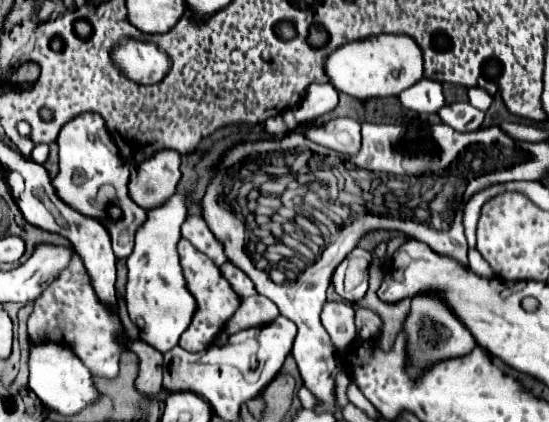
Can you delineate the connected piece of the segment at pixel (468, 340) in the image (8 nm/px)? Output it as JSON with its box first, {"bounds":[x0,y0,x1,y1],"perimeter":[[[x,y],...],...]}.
{"bounds":[404,294,476,376],"perimeter":[[[428,294],[412,298],[412,310],[404,322],[404,330],[408,332],[408,356],[412,356],[412,364],[408,364],[410,376],[416,376],[416,372],[420,372],[424,364],[432,364],[432,360],[442,360],[444,356],[464,356],[476,346],[472,334],[460,326],[460,320],[456,320],[450,308],[440,298]]]}

